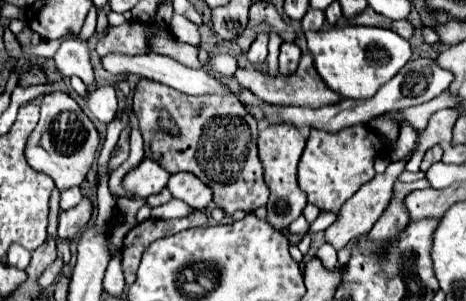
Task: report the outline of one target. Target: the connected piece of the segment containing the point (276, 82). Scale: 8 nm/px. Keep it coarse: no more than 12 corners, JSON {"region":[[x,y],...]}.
{"region":[[304,53],[292,75],[238,69],[238,83],[276,105],[340,101]]}

